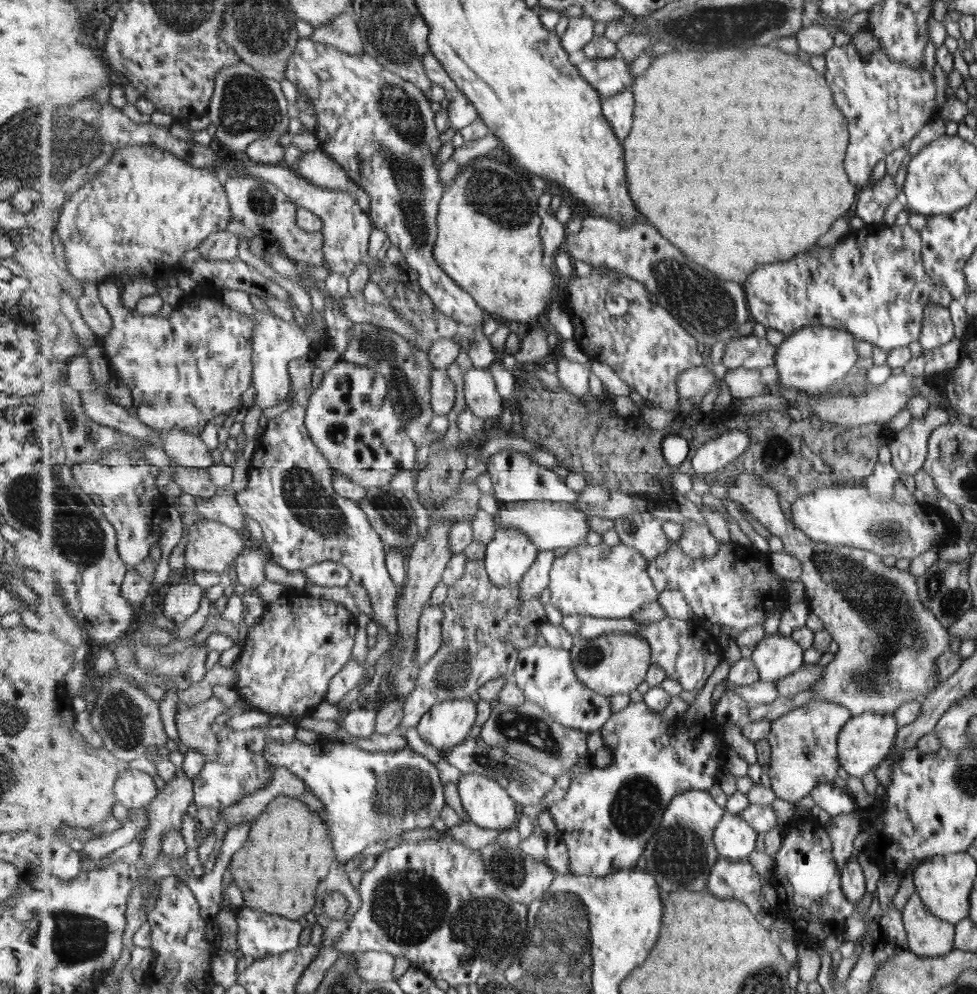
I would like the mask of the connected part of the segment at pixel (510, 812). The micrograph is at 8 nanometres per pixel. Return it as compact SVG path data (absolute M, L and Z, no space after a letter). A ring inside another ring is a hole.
M463 773L458 788L461 803L477 827L502 831L518 826L521 807L499 782L477 773Z

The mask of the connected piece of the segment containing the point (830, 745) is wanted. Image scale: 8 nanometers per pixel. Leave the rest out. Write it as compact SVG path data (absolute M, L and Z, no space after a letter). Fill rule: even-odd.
M813 699L807 704L794 708L781 718L772 722L769 737L772 748L770 770L767 771L777 797L797 804L804 796L810 796L814 788L821 784L831 783L839 772L838 739L841 729L852 719L853 714L845 705L823 699Z

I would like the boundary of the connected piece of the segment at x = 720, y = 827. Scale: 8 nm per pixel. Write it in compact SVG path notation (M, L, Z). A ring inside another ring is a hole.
M729 813L716 826L714 841L720 856L733 861L749 860L757 848L759 834L740 815Z

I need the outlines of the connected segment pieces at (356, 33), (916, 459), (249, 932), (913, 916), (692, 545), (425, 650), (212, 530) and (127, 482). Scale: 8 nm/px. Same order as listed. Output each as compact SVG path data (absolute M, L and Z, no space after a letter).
M343 13L329 24L314 29L311 39L332 44L345 53L365 55L366 46L353 13Z
M929 405L927 415L921 419L911 418L909 425L894 433L887 447L890 450L890 464L898 473L911 476L922 468L926 457L929 433L947 424L946 411L938 406Z
M245 906L235 911L235 919L238 923L236 932L237 946L249 961L267 958L271 955L280 955L295 950L300 946L299 936L301 936L303 926L296 920L253 910Z
M912 893L901 912L907 948L920 957L939 957L953 950L955 926L925 908L918 893Z
M687 520L683 529L680 546L685 554L700 559L719 552L720 542L712 534L709 525L697 520Z
M442 604L427 605L420 618L417 664L423 668L443 645L442 624L445 618Z
M207 518L189 527L188 539L186 564L195 571L216 572L223 578L229 568L235 569L237 557L248 545L237 529Z
M139 455L137 464L93 464L85 462L75 464L74 478L85 488L89 496L93 496L95 504L105 513L111 524L116 528L117 546L120 557L135 567L149 556L149 550L158 546L161 540L161 522L169 518L169 506L172 504L155 482L161 468Z

